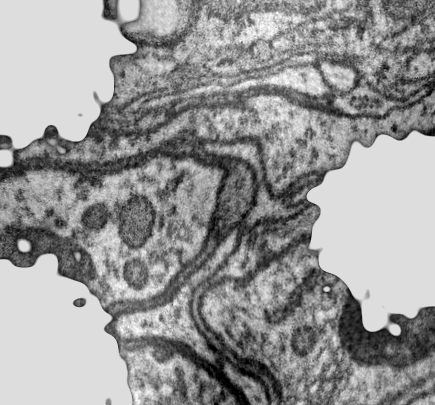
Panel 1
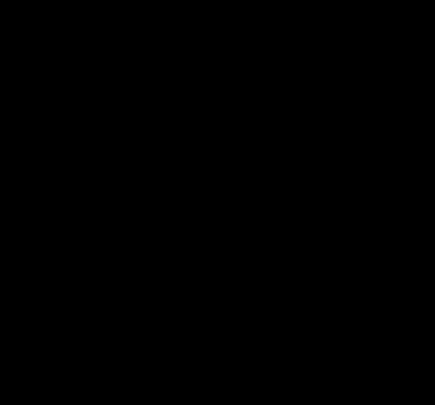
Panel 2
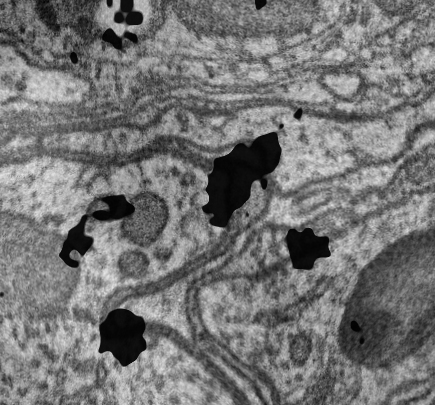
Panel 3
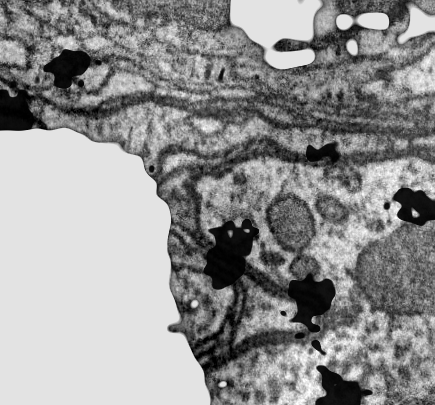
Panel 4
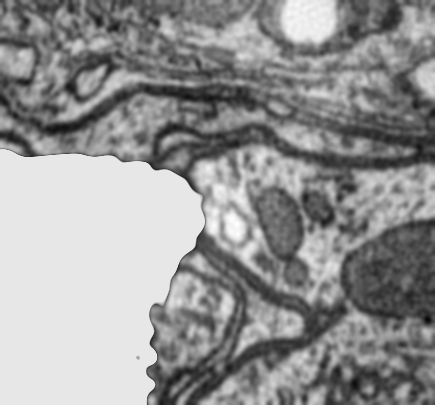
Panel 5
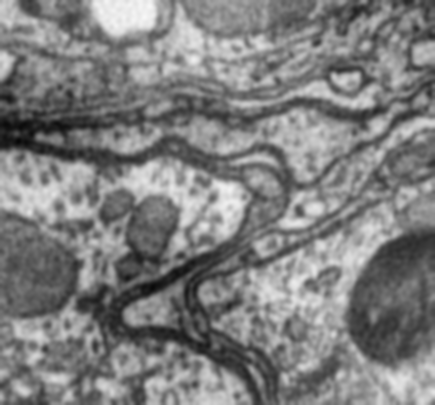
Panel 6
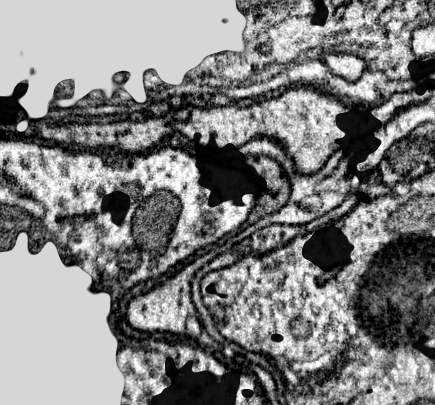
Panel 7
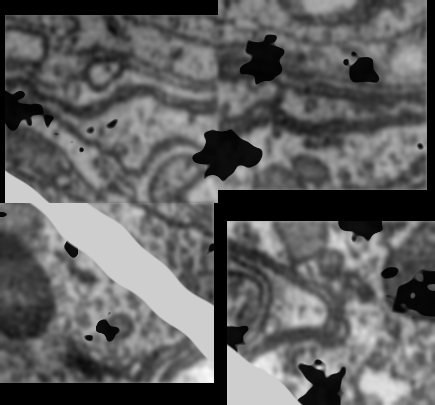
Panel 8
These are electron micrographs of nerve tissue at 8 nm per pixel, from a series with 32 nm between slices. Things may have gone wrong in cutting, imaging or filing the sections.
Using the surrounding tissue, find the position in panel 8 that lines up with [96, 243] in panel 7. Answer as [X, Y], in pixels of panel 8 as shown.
[362, 249]

